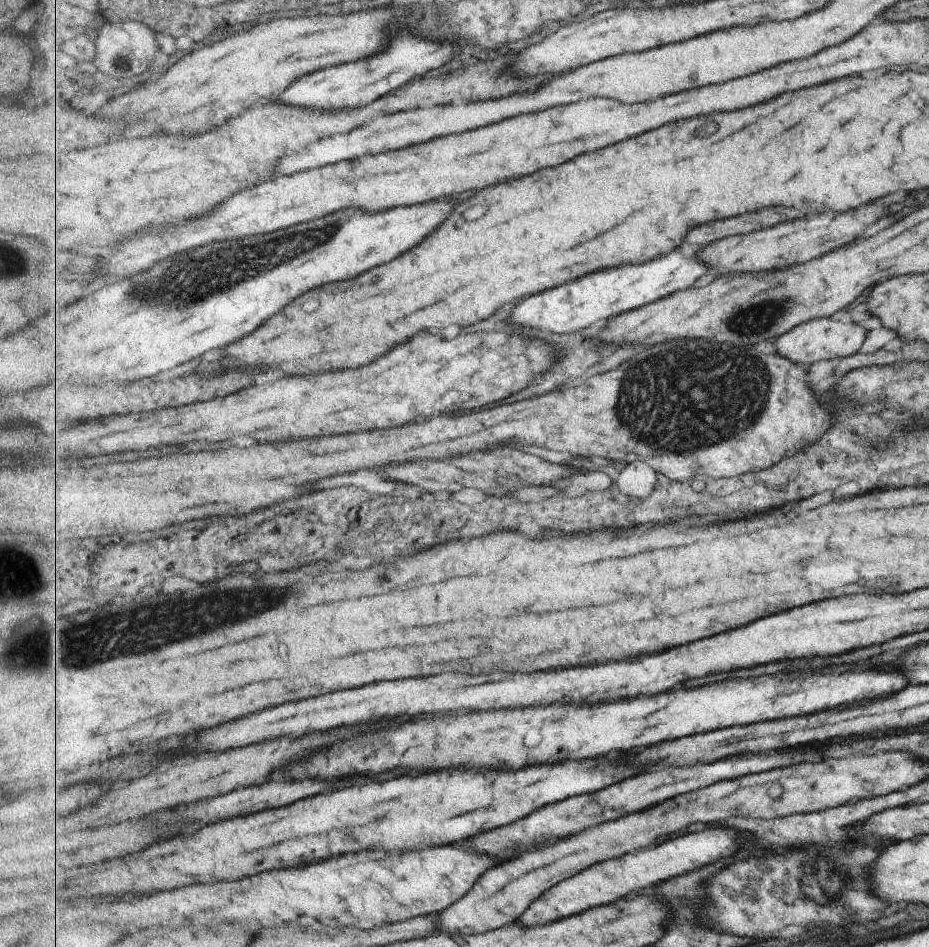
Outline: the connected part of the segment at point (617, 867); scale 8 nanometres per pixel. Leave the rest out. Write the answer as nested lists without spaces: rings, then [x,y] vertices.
[[[709,826],[705,830],[699,830],[699,832],[693,832],[687,836],[671,838],[669,842],[663,842],[655,848],[641,850],[637,854],[625,854],[621,858],[595,864],[595,866],[583,870],[581,874],[577,874],[569,880],[563,880],[561,884],[547,890],[537,902],[531,904],[531,908],[523,914],[523,918],[519,922],[521,924],[549,924],[559,918],[579,914],[587,908],[609,904],[609,902],[619,900],[631,892],[651,888],[653,884],[657,884],[661,880],[669,880],[673,876],[691,872],[691,870],[701,868],[709,862],[725,858],[725,856],[733,854],[737,846],[739,846],[739,834],[735,830],[725,830],[725,828],[719,830],[717,826],[715,828]]]

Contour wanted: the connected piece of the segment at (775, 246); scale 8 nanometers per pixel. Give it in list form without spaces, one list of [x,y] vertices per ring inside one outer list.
[[[865,204],[857,210],[839,212],[839,214],[837,212],[811,214],[811,216],[791,220],[791,222],[785,222],[785,224],[779,224],[767,230],[745,234],[745,238],[731,236],[731,238],[713,242],[709,248],[701,252],[701,256],[705,256],[705,260],[709,260],[711,266],[715,266],[717,270],[715,278],[733,276],[733,274],[755,274],[757,276],[757,274],[773,272],[773,270],[791,268],[793,265],[803,266],[816,256],[821,256],[833,248],[855,240],[855,236],[861,236],[861,232],[869,228],[871,224],[875,224],[883,216],[885,210],[887,210],[885,206]]]

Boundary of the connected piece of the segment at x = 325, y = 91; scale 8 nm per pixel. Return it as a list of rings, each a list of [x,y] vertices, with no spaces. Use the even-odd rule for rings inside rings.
[[[405,34],[405,36],[393,40],[393,46],[381,56],[373,56],[369,60],[361,60],[361,62],[353,62],[353,64],[325,68],[325,70],[313,72],[309,76],[303,76],[295,84],[291,84],[277,100],[281,104],[289,104],[289,106],[319,108],[319,110],[329,110],[329,108],[331,110],[347,110],[347,108],[367,106],[367,104],[375,102],[377,98],[385,96],[387,92],[399,88],[407,80],[447,64],[455,52],[457,52],[457,46],[453,46],[449,42],[435,44],[431,40],[421,40],[419,36]]]

